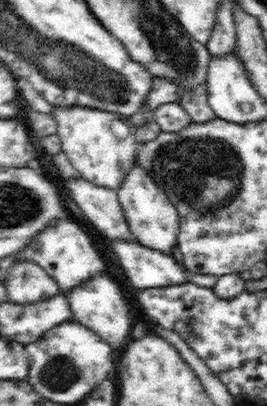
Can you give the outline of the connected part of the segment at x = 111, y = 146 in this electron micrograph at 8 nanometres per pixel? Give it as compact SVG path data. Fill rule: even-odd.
M80 104L53 105L53 118L57 121L57 135L63 153L83 180L99 187L117 190L136 156L139 146L135 139L134 125L129 116L105 112Z

